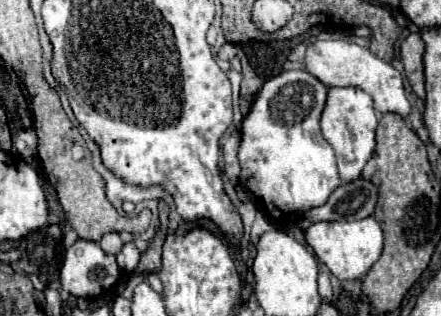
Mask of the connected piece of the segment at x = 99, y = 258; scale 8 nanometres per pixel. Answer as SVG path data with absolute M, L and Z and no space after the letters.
M79 239L67 253L61 267L61 285L77 297L97 297L111 289L121 277L115 255L105 253L99 243Z

